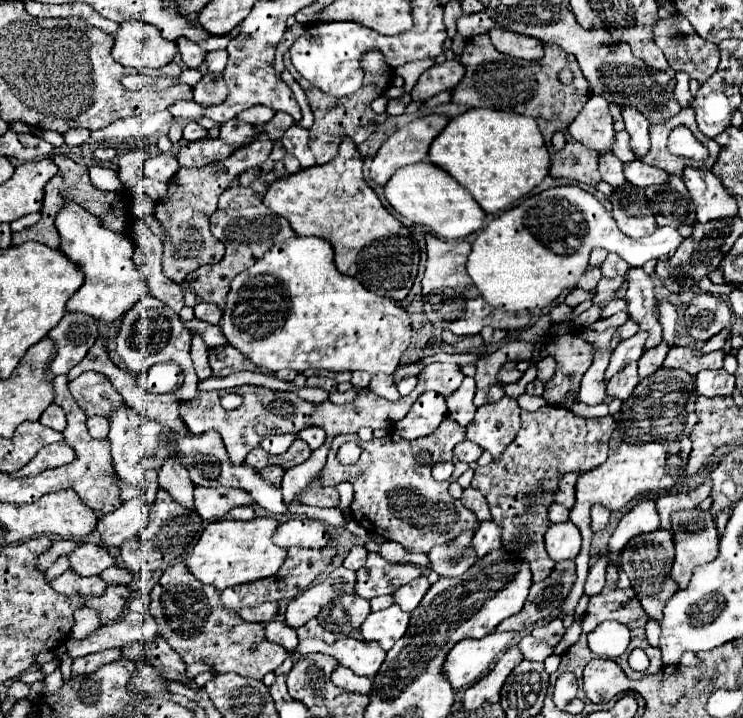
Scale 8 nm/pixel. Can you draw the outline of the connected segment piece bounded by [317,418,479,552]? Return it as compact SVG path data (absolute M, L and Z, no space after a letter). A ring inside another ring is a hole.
M443 418L435 432L417 440L403 440L399 434L387 434L383 438L363 442L357 438L357 434L339 434L333 438L327 464L317 478L323 486L337 486L341 482L353 484L355 496L349 506L351 516L371 534L399 542L411 552L429 552L435 544L445 544L457 538L463 530L475 528L479 524L475 514L471 514L471 510L467 510L461 500L455 500L449 494L449 484L469 468L453 456L453 448L463 440L465 428L457 426L457 422L451 418ZM349 440L355 440L363 448L363 454L355 464L345 466L337 460L337 450ZM423 452L431 456L427 464L419 464L417 460L417 456ZM441 460L455 464L453 476L445 482L437 482L431 476L431 466Z

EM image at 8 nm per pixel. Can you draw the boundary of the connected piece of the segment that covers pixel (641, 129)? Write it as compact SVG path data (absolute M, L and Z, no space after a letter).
M623 108L621 112L623 112L623 120L625 120L625 130L631 136L629 146L637 158L643 158L649 150L649 122L635 108Z

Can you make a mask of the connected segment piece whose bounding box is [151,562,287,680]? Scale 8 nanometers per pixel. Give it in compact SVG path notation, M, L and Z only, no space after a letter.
M179 562L167 568L151 590L151 614L159 624L161 636L185 662L185 676L189 680L199 672L235 672L263 680L267 672L275 672L287 658L287 652L279 644L265 640L263 624L245 622L237 612L223 608L219 594L221 592L215 590L215 586L201 584L189 574L185 562Z

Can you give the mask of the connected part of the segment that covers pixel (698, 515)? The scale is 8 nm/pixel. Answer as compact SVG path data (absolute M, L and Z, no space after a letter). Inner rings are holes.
M699 508L679 510L671 516L671 532L673 532L673 542L675 542L675 560L673 560L673 568L671 568L671 578L679 584L679 588L683 588L691 580L691 574L697 566L711 562L717 556L719 534L717 534L717 526L715 526L715 516L711 516L709 512L703 512Z

